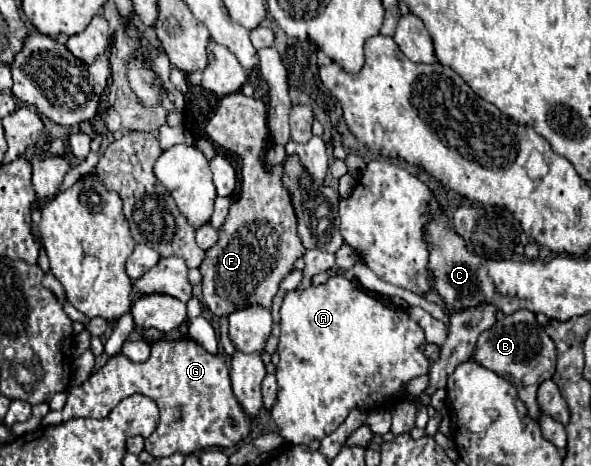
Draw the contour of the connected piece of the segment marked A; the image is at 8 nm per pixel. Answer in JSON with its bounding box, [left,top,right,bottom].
[272,274,430,444]

